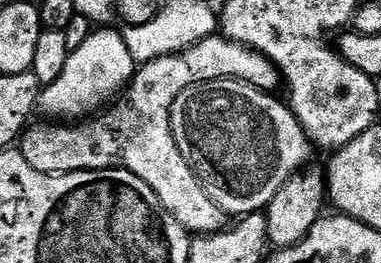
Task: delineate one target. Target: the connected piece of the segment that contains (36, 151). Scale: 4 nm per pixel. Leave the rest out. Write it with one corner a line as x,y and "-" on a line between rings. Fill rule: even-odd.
213,35
180,53
143,62
118,99
87,119
75,123
29,124
18,142
20,154
34,171
50,175
91,169
125,169
138,175
138,179
158,195
162,207
166,207
189,234
218,233
225,228
226,214
210,195
206,195
194,171
186,159
182,159
172,130
172,108
174,99
178,99
186,87
229,79
244,81
265,91
279,90
282,85
281,75
269,57
229,41
223,35

